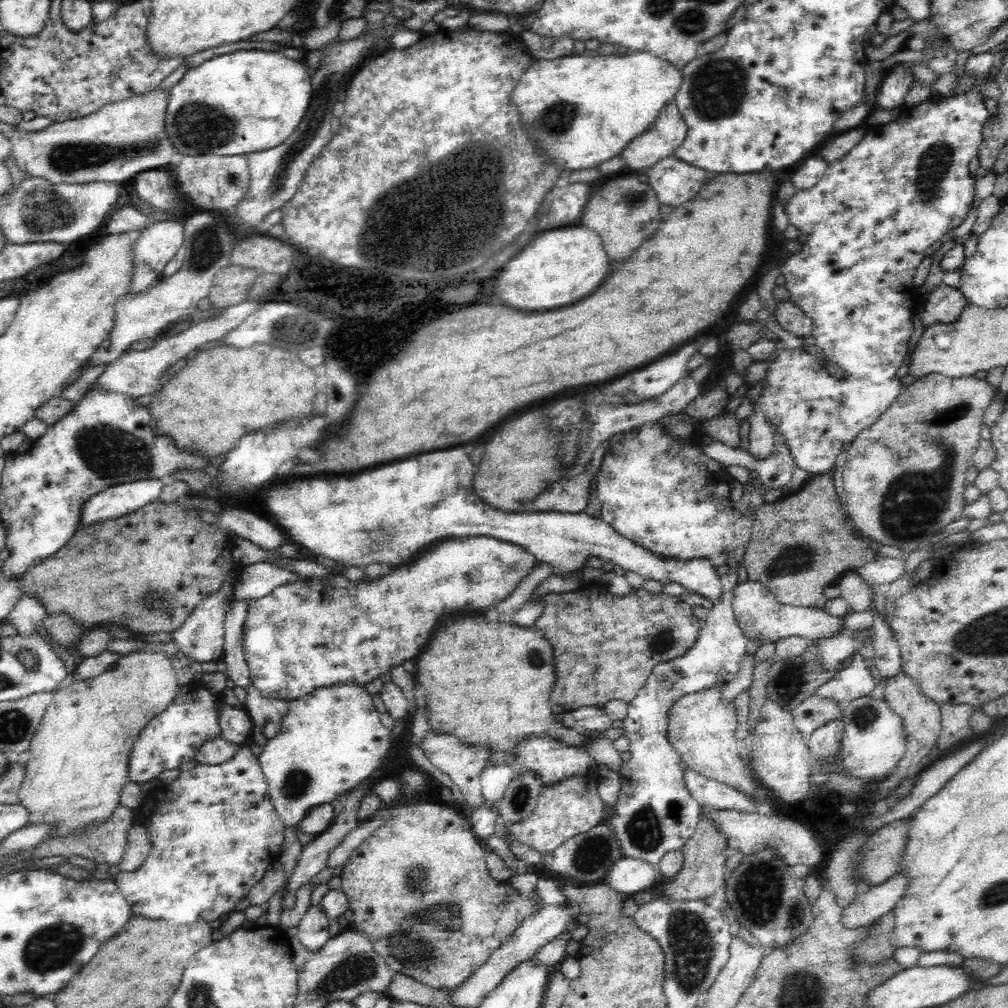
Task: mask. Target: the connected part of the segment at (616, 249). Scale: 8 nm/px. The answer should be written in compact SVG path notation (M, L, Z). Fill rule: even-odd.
M618 176L589 192L589 198L581 212L582 226L590 228L600 235L602 245L608 250L610 260L626 260L632 256L645 240L648 240L661 225L660 201L654 189L649 184L644 184L636 176ZM648 236L648 238L646 238Z

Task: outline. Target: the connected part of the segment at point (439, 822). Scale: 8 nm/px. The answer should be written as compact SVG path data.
M438 800L415 802L410 805L400 806L400 808L402 810L394 818L388 820L366 842L362 842L358 848L351 852L349 859L342 866L340 890L344 891L349 908L354 911L354 916L350 922L351 927L360 931L361 934L368 935L368 938L372 941L373 949L382 958L385 958L387 965L393 971L412 976L414 980L427 984L430 988L445 988L450 991L452 988L456 988L458 984L461 984L474 969L480 968L480 964L484 964L488 960L489 954L494 952L506 938L512 936L514 930L522 924L525 918L534 914L535 902L522 899L520 892L516 890L516 887L512 887L508 880L503 881L490 875L486 864L487 852L480 846L481 841L474 835L468 818L458 814L456 810L452 810L446 805L438 806Z

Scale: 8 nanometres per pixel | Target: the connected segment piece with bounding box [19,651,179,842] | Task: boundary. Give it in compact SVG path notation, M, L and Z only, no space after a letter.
M129 652L122 655L113 665L111 669L106 672L86 678L81 681L68 681L60 686L58 690L53 693L52 704L48 705L46 712L41 720L40 726L36 730L36 734L32 737L32 742L29 745L30 760L26 764L26 773L23 783L21 784L19 798L20 804L28 811L28 822L26 826L46 825L48 827L48 834L46 834L46 842L63 842L69 837L76 837L87 834L89 829L98 827L99 824L104 824L106 819L120 806L120 798L122 788L128 783L128 772L131 770L131 750L133 749L136 739L140 736L143 728L155 719L168 704L172 704L173 697L178 692L178 678L176 677L176 670L172 665L171 656L163 652Z

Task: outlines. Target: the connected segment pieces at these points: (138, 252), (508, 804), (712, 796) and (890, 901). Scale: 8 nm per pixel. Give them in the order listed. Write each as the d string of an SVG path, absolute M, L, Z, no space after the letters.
M154 221L150 225L137 230L137 235L133 238L129 246L131 254L132 278L130 292L140 293L146 291L156 280L162 277L162 270L167 262L170 262L184 240L183 224L178 221Z
M523 771L511 781L504 799L499 801L499 814L506 827L532 816L543 786L532 771Z
M686 768L683 772L684 785L692 794L692 799L702 807L756 813L758 804L752 797L748 797L748 794L732 788L731 785L701 776L690 768Z
M895 873L885 883L862 889L852 904L843 910L840 921L846 928L872 925L892 910L906 885L904 874Z

